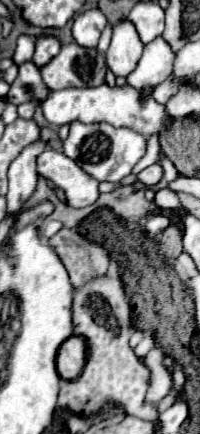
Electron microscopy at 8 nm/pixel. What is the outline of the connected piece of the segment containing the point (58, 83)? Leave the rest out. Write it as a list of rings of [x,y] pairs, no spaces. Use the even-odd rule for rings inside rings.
[[[78,43],[62,45],[60,53],[40,69],[44,83],[52,89],[98,87],[106,79],[106,57],[98,49],[80,47]]]

